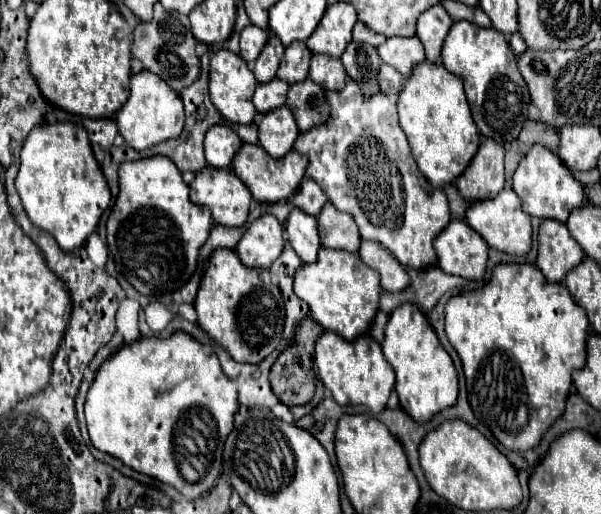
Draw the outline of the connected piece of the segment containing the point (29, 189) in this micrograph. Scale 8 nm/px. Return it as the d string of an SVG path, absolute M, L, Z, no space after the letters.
M74 123L38 125L32 129L20 153L16 189L30 221L50 233L66 253L72 253L86 243L110 205L110 189L94 159L88 133L82 125Z

